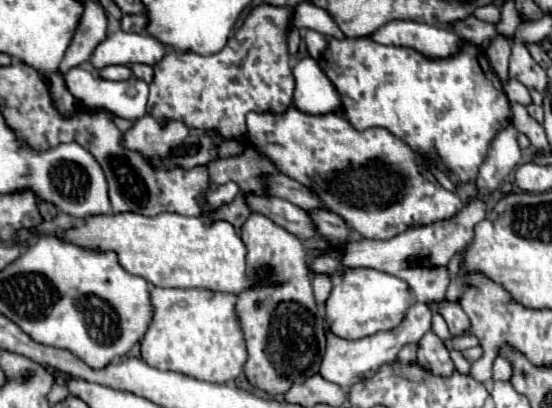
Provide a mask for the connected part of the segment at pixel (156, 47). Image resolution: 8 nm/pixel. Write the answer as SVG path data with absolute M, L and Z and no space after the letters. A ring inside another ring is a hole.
M117 31L95 47L93 55L89 57L89 63L95 69L103 69L107 65L133 65L133 63L155 65L165 55L165 51L167 47L149 35Z

